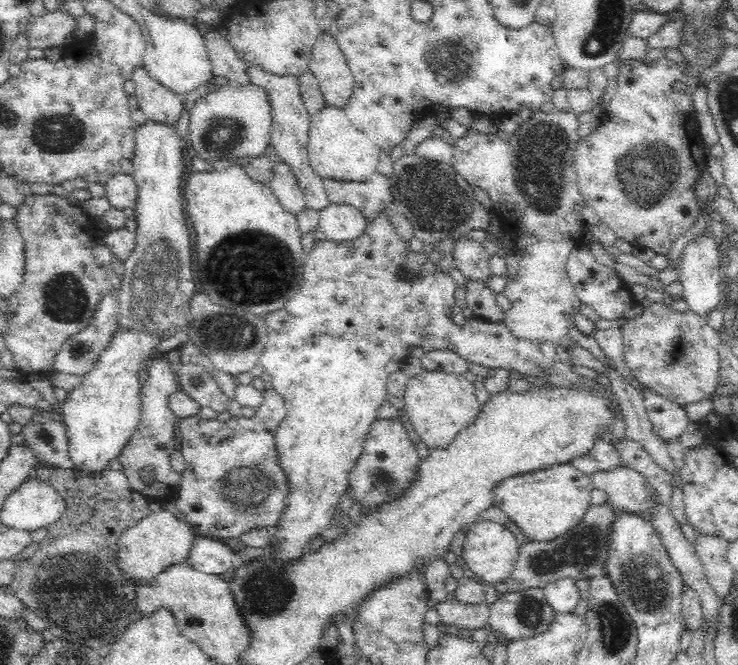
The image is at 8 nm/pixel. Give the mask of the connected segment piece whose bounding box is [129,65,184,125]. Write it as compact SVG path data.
M136 65L129 79L134 82L139 109L147 119L174 125L182 114L182 96L148 75L146 67Z

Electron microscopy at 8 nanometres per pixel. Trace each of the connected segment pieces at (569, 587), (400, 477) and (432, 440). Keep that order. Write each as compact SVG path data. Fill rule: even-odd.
M570 577L558 579L546 584L543 593L555 613L573 613L580 598L586 594L580 593L576 581Z
M400 418L377 419L366 440L356 466L348 476L350 496L362 504L361 511L371 506L394 500L415 478L421 456L410 440L408 430Z
M424 371L410 378L404 396L405 413L429 449L443 448L452 444L455 436L476 418L480 403L476 399L475 384L463 374Z

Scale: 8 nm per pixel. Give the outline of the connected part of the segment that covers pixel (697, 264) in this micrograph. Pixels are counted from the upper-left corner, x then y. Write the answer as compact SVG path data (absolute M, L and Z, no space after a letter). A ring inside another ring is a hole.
M705 230L702 235L690 242L677 255L678 272L680 282L682 283L683 299L688 303L688 310L698 315L698 317L707 317L712 310L721 302L720 287L722 279L720 278L720 263L718 263L718 245L712 238L706 237Z

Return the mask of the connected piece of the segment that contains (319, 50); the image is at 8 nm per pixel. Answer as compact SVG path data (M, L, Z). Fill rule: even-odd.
M319 31L309 71L318 79L326 104L342 108L348 104L355 80L338 41L329 32Z

